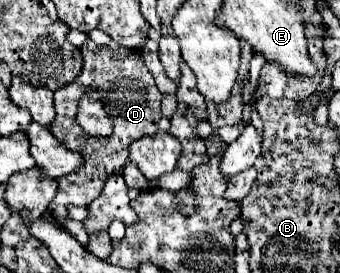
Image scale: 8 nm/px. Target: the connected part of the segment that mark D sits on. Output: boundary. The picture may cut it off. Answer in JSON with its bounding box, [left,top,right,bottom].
[45,41,163,224]

